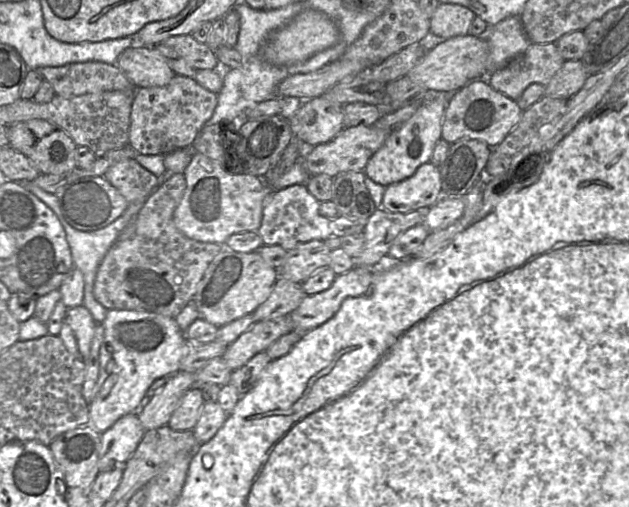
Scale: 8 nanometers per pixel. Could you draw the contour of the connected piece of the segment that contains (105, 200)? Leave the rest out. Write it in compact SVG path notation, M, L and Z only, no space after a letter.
M90 176L77 179L60 187L55 195L67 222L81 231L94 231L106 227L128 208L123 195L103 176Z

